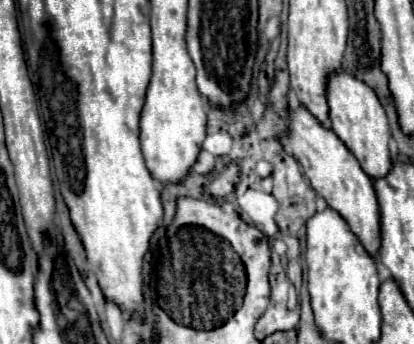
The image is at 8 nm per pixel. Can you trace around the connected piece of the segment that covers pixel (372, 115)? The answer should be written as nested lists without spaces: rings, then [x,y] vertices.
[[[340,71],[336,77],[328,79],[328,107],[330,107],[330,129],[336,133],[336,137],[352,151],[352,155],[358,159],[362,171],[370,179],[386,177],[392,169],[392,157],[388,149],[390,141],[390,127],[386,113],[376,97],[376,93],[364,85],[362,81],[356,81],[356,77]]]

